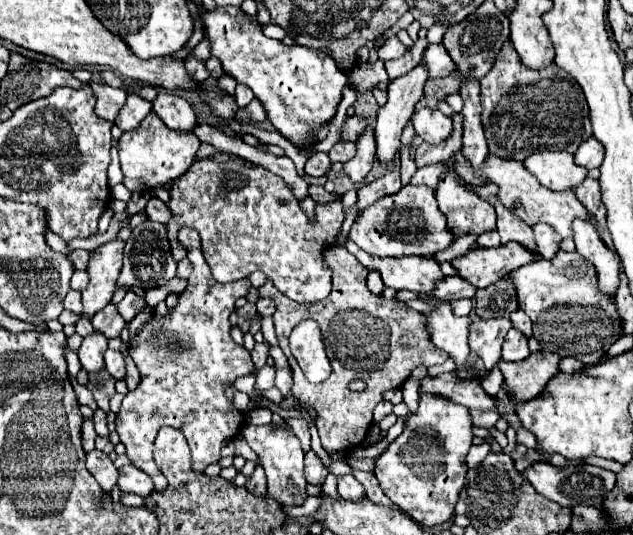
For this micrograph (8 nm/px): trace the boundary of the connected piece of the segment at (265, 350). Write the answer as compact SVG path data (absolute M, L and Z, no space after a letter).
M257 343L255 349L251 351L251 357L253 357L255 371L263 369L263 367L265 367L265 361L267 361L267 357L269 357L269 345L267 345L267 343Z

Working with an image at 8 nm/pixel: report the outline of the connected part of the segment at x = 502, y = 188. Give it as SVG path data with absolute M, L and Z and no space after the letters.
M457 151L455 155L451 155L447 161L445 161L447 167L455 169L455 173L465 179L469 185L485 185L485 183L495 183L499 187L497 191L497 199L513 213L517 215L521 221L525 221L527 225L535 225L535 223L547 223L551 225L561 237L571 237L571 223L575 217L583 217L591 223L595 223L593 217L587 215L587 209L579 203L579 199L575 197L575 193L569 189L565 191L551 191L551 189L545 189L543 185L537 183L537 179L529 173L529 171L523 171L523 163L519 161L513 161L513 159L503 159L503 157L497 157L493 153L487 155L487 159L483 161L483 165L479 169L473 169L471 163L463 157L461 151Z

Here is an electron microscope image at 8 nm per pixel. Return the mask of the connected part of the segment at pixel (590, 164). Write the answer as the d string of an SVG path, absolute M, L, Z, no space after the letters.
M589 137L583 141L575 153L575 163L585 167L585 169L595 169L601 167L603 163L603 145L597 143L595 137Z

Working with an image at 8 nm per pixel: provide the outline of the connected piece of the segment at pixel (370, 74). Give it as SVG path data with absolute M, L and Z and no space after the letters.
M377 59L375 63L361 63L355 67L355 71L349 75L347 85L351 89L355 89L357 93L369 91L371 87L375 87L381 81L387 81L387 73L385 73L385 63L381 59Z

